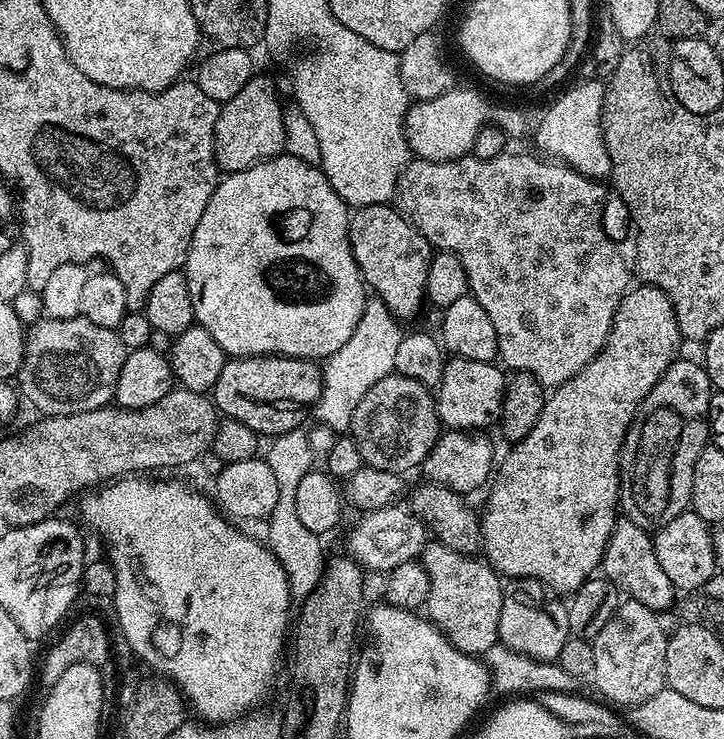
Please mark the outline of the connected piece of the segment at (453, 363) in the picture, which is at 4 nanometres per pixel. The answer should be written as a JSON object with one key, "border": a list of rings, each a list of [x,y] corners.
{"border":[[[452,356],[445,363],[444,373],[435,389],[436,413],[448,430],[488,430],[500,419],[504,408],[506,372],[496,362],[474,362],[470,358]]]}

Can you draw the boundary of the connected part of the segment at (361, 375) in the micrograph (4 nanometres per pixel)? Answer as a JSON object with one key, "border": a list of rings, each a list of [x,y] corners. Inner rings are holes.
{"border":[[[365,299],[362,318],[358,320],[358,326],[354,326],[354,334],[350,334],[342,350],[328,357],[322,368],[324,385],[314,416],[326,427],[333,428],[333,433],[340,434],[351,429],[354,410],[358,410],[358,402],[366,398],[366,390],[370,390],[374,382],[382,382],[382,378],[395,373],[394,357],[398,355],[398,342],[402,335],[400,328],[401,321],[388,309],[386,302]]]}

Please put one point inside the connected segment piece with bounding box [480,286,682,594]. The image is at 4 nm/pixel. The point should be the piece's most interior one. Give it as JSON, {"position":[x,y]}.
{"position":[550,513]}

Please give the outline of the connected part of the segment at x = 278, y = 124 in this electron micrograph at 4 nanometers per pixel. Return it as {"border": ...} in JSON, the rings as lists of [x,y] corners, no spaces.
{"border":[[[260,74],[253,75],[234,98],[220,104],[218,122],[214,126],[214,154],[221,173],[241,172],[264,160],[273,160],[285,151],[284,109],[271,78]]]}

